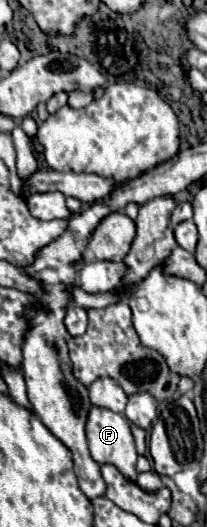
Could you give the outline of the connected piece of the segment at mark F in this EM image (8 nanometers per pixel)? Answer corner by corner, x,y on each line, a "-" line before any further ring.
92,405
86,421
86,437
94,461
104,465
112,463
130,481
136,479
136,445
130,423
122,413
114,413

